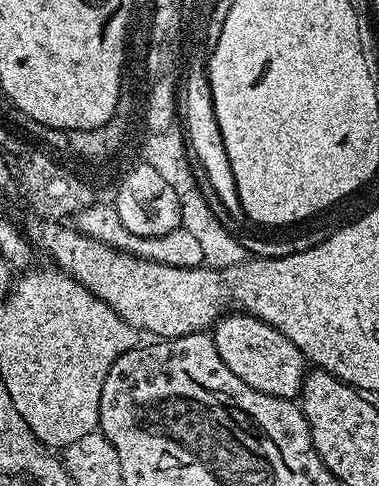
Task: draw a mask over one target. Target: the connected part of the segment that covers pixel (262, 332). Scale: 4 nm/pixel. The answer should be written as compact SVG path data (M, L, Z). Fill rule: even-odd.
M235 311L224 316L214 326L213 336L225 367L229 367L237 379L249 383L249 387L265 395L288 399L298 398L302 394L305 376L303 352L293 347L293 343L269 323L259 317L252 317L249 313Z

